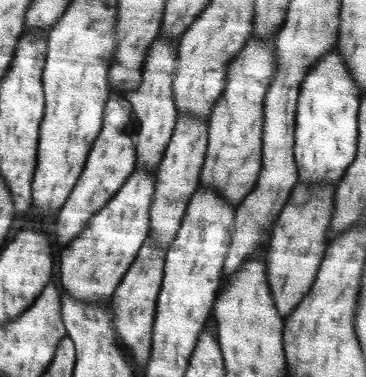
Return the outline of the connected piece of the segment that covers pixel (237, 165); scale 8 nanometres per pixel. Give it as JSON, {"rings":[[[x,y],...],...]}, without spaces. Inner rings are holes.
{"rings":[[[272,35],[264,41],[260,37],[252,37],[240,54],[232,59],[226,88],[208,120],[210,143],[207,145],[199,187],[214,189],[236,207],[258,186],[263,170],[264,98],[278,70],[275,38],[276,35]]]}

